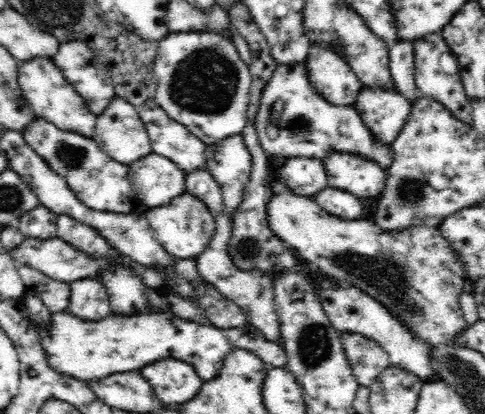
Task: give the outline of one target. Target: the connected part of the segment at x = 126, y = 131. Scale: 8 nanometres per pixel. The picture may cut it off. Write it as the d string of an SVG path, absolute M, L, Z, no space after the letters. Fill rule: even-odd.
M114 98L106 109L98 115L93 140L100 146L102 152L120 164L131 164L153 151L144 122L134 110L132 104L124 98Z

